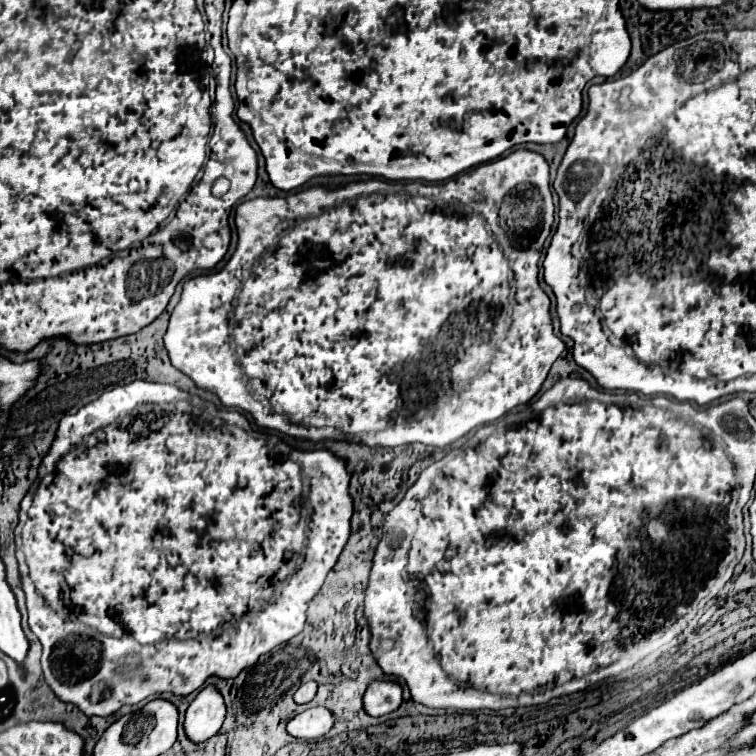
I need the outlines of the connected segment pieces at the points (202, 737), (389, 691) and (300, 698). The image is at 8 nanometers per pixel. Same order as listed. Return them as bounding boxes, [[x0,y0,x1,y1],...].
[[184,686,226,744],[364,680,402,718],[294,682,318,704]]

